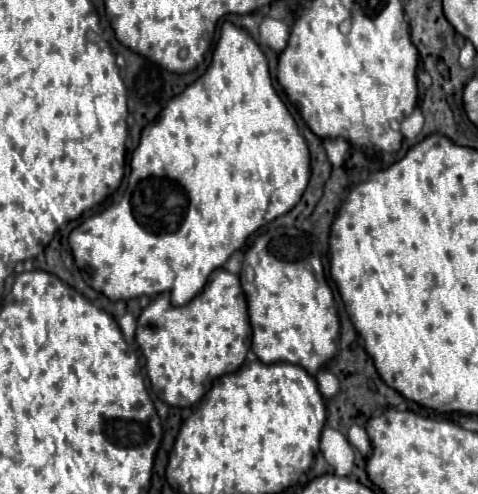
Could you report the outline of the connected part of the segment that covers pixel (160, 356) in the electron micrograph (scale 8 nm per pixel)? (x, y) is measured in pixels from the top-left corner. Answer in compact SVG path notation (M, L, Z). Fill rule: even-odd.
M218 268L210 274L204 290L194 296L184 306L172 306L168 300L168 294L162 292L140 312L138 316L138 328L136 328L136 342L144 354L146 360L146 372L152 384L154 394L164 400L170 406L188 408L198 404L208 388L212 388L212 382L220 378L222 374L236 372L246 360L246 354L252 344L252 330L248 324L248 306L246 296L240 288L240 280L236 274Z

